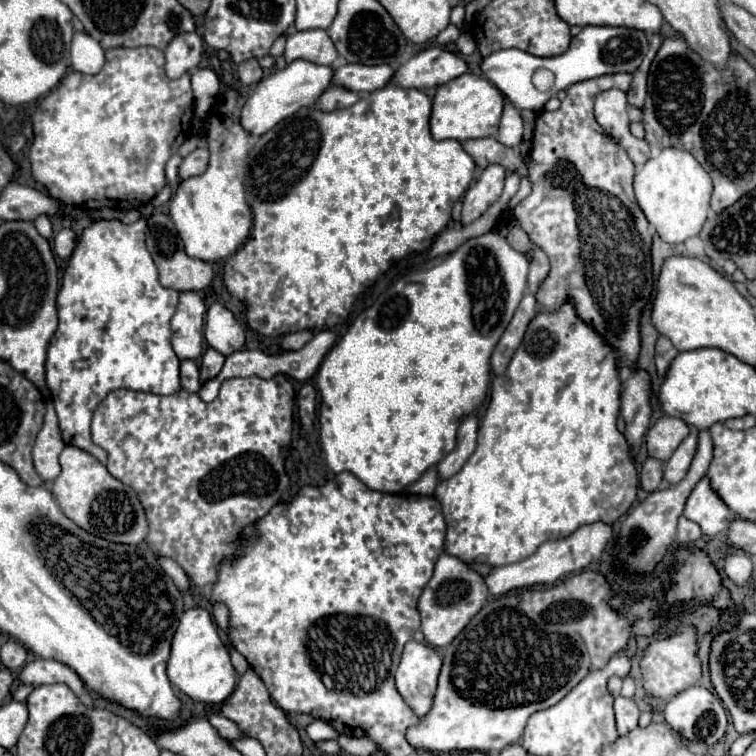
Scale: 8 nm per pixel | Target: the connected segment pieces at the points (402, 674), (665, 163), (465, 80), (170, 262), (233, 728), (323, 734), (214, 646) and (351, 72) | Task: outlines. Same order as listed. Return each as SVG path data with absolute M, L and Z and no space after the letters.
M409 641L403 649L399 667L395 671L395 689L417 717L423 717L433 703L441 657L433 647Z
M663 149L657 157L649 159L633 181L635 199L645 213L651 227L667 243L683 243L689 237L701 233L709 211L711 177L699 165L699 161L685 149Z
M463 73L461 77L437 87L437 93L433 97L433 113L431 113L431 135L437 141L443 139L467 141L477 137L495 137L503 103L505 99L501 91L491 81L473 73Z
M153 213L149 219L149 229L147 229L147 249L159 269L159 281L163 287L175 289L175 291L201 291L205 287L211 285L213 279L213 269L209 263L201 261L201 259L193 259L185 253L183 245L181 245L181 237L171 221L169 215L163 213Z
M211 713L211 715L209 715L209 723L219 731L221 737L225 737L225 739L229 739L229 741L235 741L235 739L245 737L243 731L237 727L237 723L233 723L233 721L227 719L227 717L221 717L219 713Z
M313 721L309 727L307 727L307 735L315 741L315 743L321 743L321 741L327 741L327 739L337 739L339 733L327 723L327 721Z
M199 607L189 609L179 619L179 627L175 631L173 645L171 645L171 657L167 663L167 675L169 675L169 681L179 691L183 691L185 695L189 695L199 703L219 705L227 701L227 697L233 693L237 685L237 673L231 665L229 651L219 639L217 627L213 625L211 615L205 609L199 609Z
M347 63L339 69L335 69L333 83L343 85L357 93L371 93L373 89L385 87L395 75L395 69L391 65L355 65Z

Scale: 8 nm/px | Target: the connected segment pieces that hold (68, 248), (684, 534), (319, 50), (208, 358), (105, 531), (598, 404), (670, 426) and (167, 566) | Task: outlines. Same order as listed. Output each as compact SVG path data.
M61 229L55 235L55 253L61 259L67 259L67 257L71 257L71 253L75 249L75 243L77 243L77 235L71 229Z
M681 517L679 519L679 527L677 527L677 541L681 545L689 545L689 543L697 541L699 537L701 537L699 525L693 523L693 521L689 521L689 519L685 519L685 517Z
M311 29L311 31L299 31L291 37L287 37L287 47L285 47L285 59L295 61L295 59L305 59L313 61L317 65L331 65L339 57L331 37L327 31L321 29Z
M209 347L209 349L205 351L203 359L201 359L201 379L207 381L207 379L217 377L217 373L219 373L221 367L223 367L223 363L225 363L225 357L223 357L221 353L217 353L215 349Z
M67 445L59 455L61 475L55 479L53 495L61 507L61 511L75 521L87 533L93 533L101 539L139 545L147 533L147 519L143 507L133 489L125 489L121 481L117 481L93 455L73 445Z
M571 301L563 303L559 311L537 313L537 317L531 321L531 325L525 333L521 347L515 351L505 375L495 377L491 383L491 401L489 401L487 413L479 427L479 439L477 439L475 453L467 459L467 463L463 465L463 469L459 473L455 473L449 479L439 481L439 485L435 489L435 497L441 501L445 523L447 523L445 551L465 563L487 563L491 567L497 567L497 565L521 561L521 559L533 555L541 543L545 543L549 539L557 541L561 537L569 537L583 525L597 523L597 521L613 525L619 517L623 517L637 497L639 481L637 481L637 471L635 471L633 459L629 455L629 445L627 445L625 437L615 427L615 421L619 415L619 387L621 387L621 381L619 381L619 371L617 371L617 363L615 363L615 351L609 345L605 345L605 341L593 331L593 327L589 327L587 323L583 323L577 317Z
M661 417L647 431L647 437L645 437L649 457L655 457L655 459L667 463L669 457L673 455L673 451L677 449L677 445L687 435L689 435L687 423L683 423L681 419L675 419L675 417Z
M157 557L157 561L159 561L159 565L165 569L165 573L173 579L173 583L175 583L181 591L189 591L189 589L191 589L185 571L183 571L173 559L169 559L169 557Z

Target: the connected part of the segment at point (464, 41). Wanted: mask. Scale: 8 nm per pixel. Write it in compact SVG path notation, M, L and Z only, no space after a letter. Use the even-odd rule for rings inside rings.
M463 33L459 39L457 39L457 49L463 53L463 55L471 55L477 45L475 45L475 39L469 35L469 33Z

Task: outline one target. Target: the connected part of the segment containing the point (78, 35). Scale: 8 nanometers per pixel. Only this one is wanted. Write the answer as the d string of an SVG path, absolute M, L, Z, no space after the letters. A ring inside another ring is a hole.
M75 31L73 33L73 43L71 43L71 65L79 73L95 75L101 71L105 63L105 53L93 37L89 37L85 31Z

